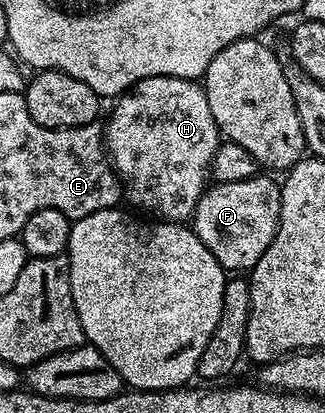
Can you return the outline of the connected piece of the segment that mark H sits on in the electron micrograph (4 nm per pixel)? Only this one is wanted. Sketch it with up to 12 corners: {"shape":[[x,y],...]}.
{"shape":[[141,80],[105,146],[126,202],[187,223],[221,142],[196,80]]}

